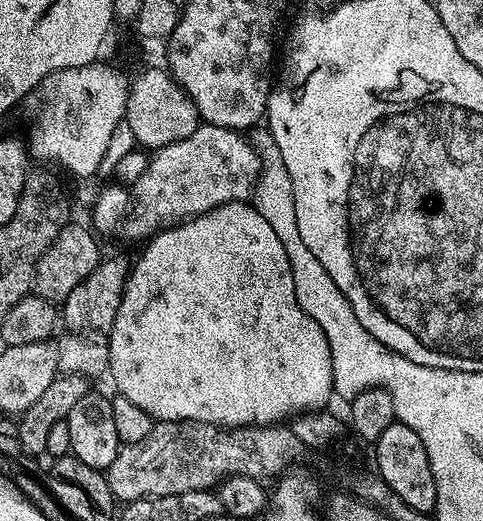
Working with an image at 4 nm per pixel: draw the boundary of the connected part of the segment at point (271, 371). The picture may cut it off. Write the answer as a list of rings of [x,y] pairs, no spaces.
[[[223,202],[220,206],[215,206],[213,210],[207,210],[204,214],[197,214],[191,220],[185,220],[167,230],[161,230],[147,239],[144,255],[137,262],[131,263],[128,271],[128,282],[124,285],[124,295],[122,296],[122,304],[118,304],[118,316],[114,316],[114,324],[111,330],[107,331],[106,341],[108,343],[108,369],[110,378],[116,381],[116,394],[126,396],[126,400],[133,401],[138,404],[138,408],[142,408],[144,412],[150,415],[156,422],[181,422],[182,420],[194,420],[195,422],[205,422],[206,424],[214,424],[225,428],[247,428],[249,426],[270,426],[273,424],[283,423],[285,420],[291,419],[293,416],[299,415],[301,412],[316,412],[328,402],[328,397],[333,397],[332,388],[332,361],[330,360],[330,344],[326,344],[326,332],[322,332],[322,328],[318,328],[318,324],[314,324],[314,320],[310,316],[306,316],[306,312],[302,312],[302,308],[298,304],[298,300],[294,296],[294,276],[290,272],[290,260],[286,260],[286,248],[282,248],[282,240],[278,240],[274,228],[270,228],[270,224],[266,224],[266,220],[262,220],[262,216],[258,216],[256,207],[248,202]]]

